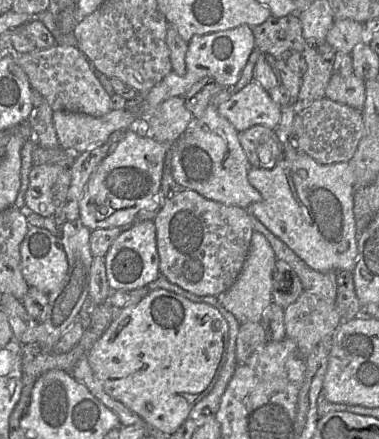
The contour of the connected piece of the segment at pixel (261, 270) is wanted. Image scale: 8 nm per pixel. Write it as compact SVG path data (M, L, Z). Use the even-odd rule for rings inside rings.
M254 231L251 238L250 250L239 276L227 290L216 296L219 303L240 324L261 322L263 313L273 302L272 283L275 262L275 253L269 242L260 232Z

